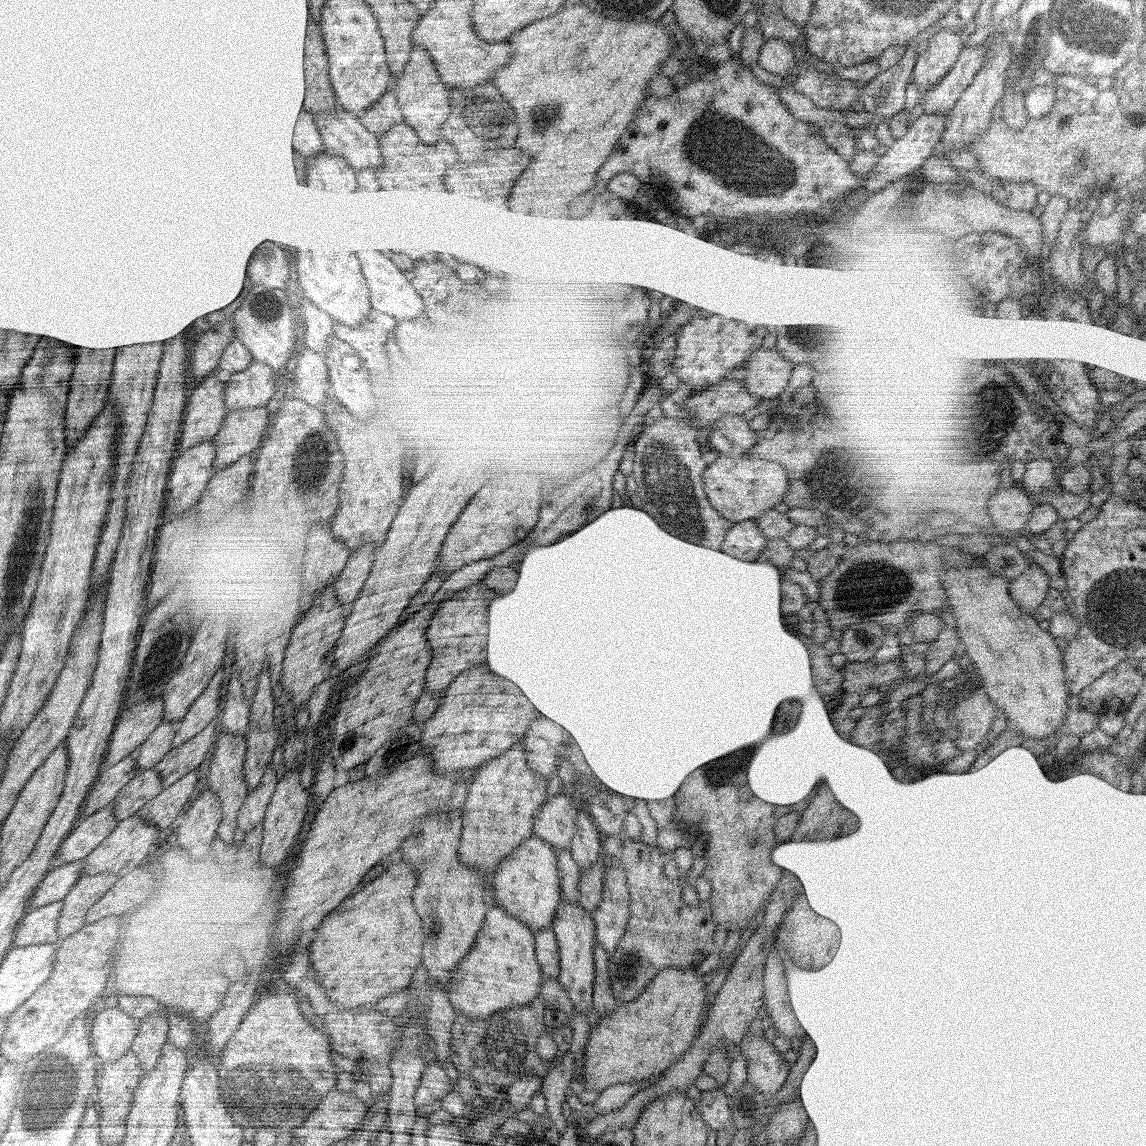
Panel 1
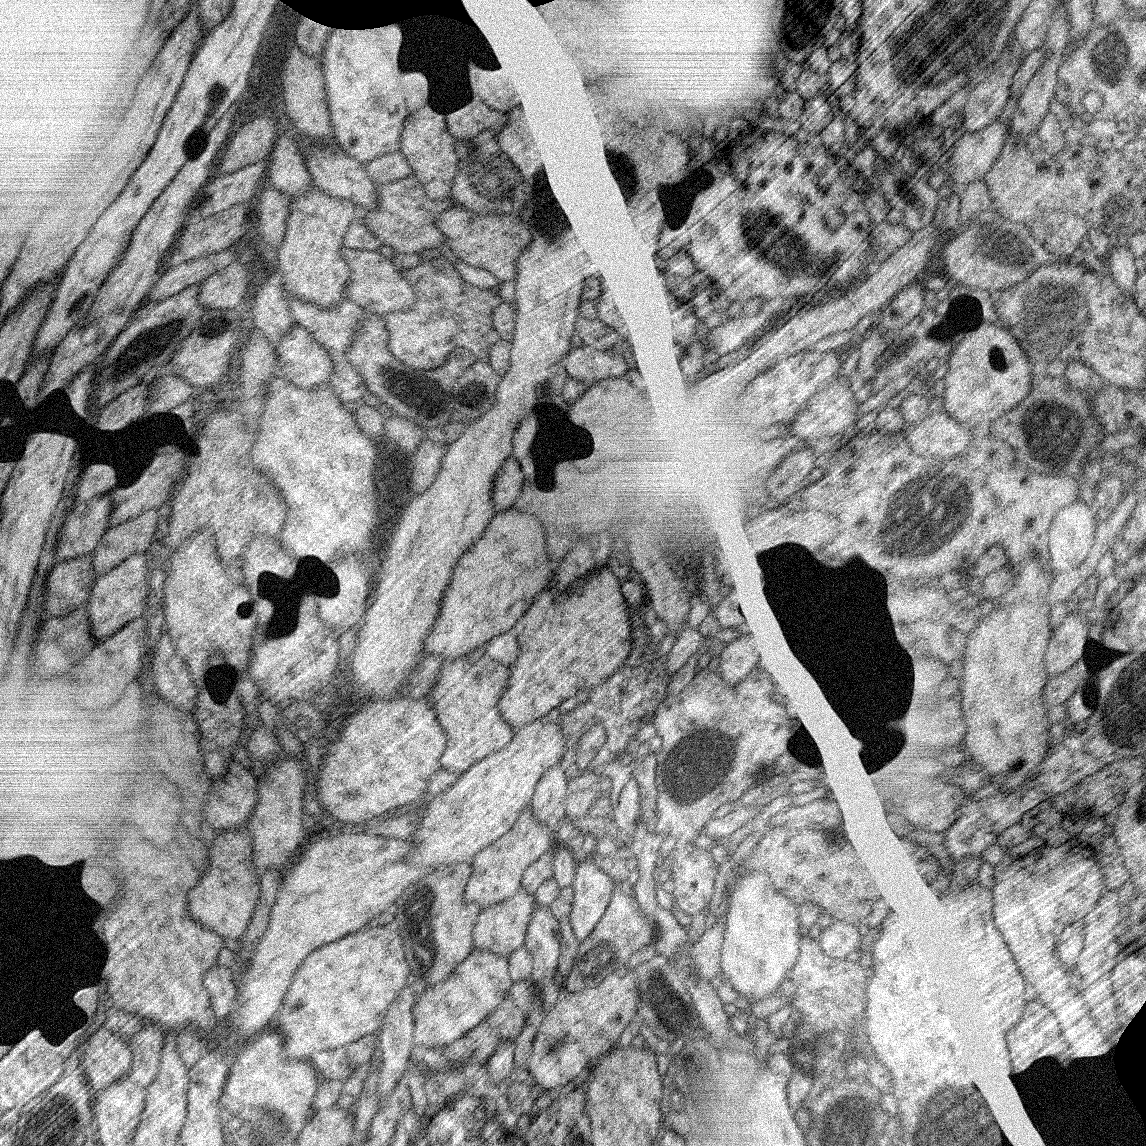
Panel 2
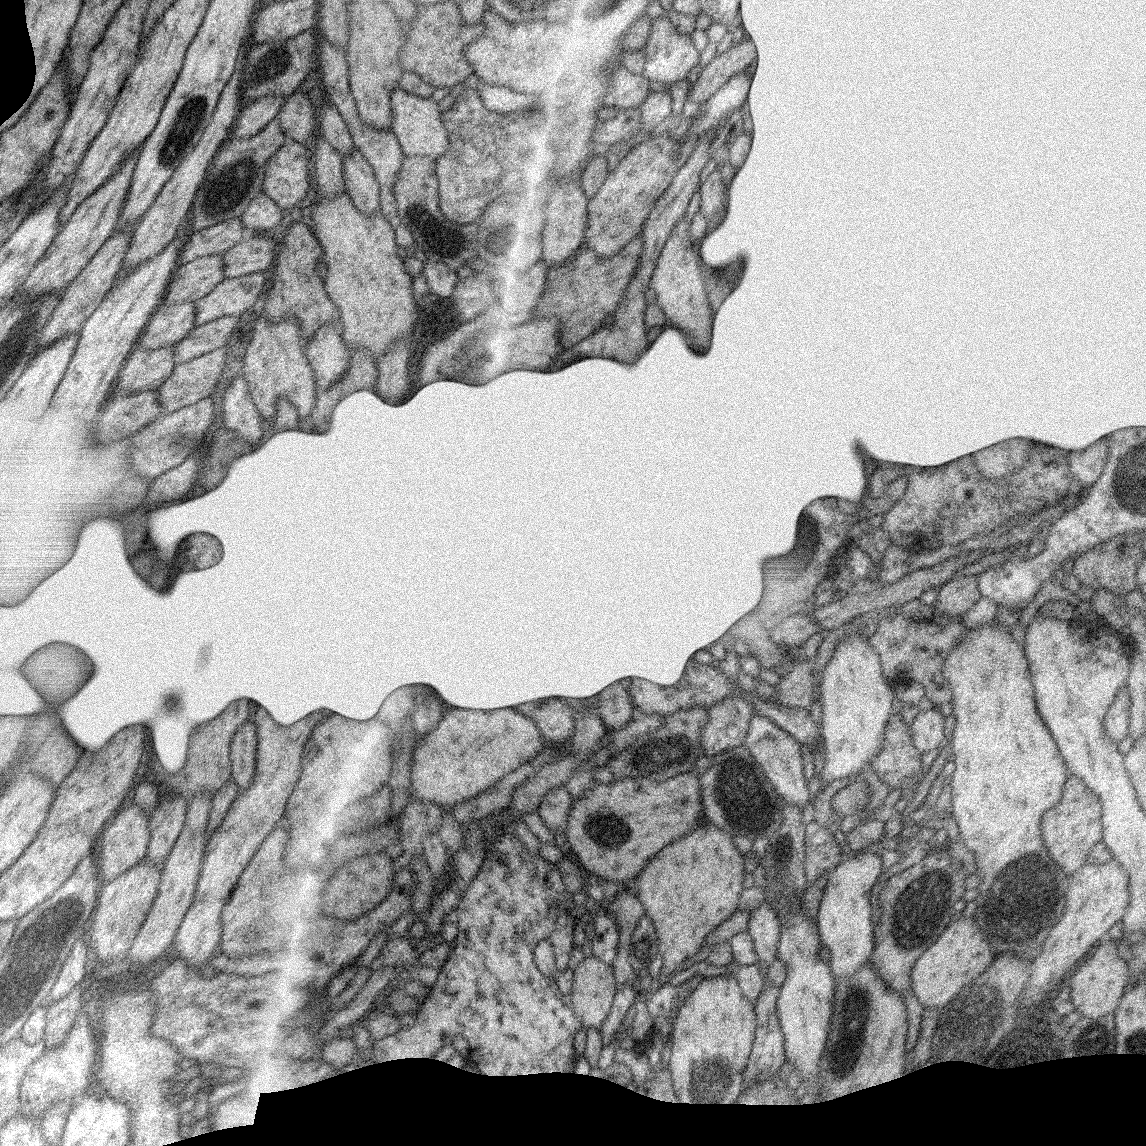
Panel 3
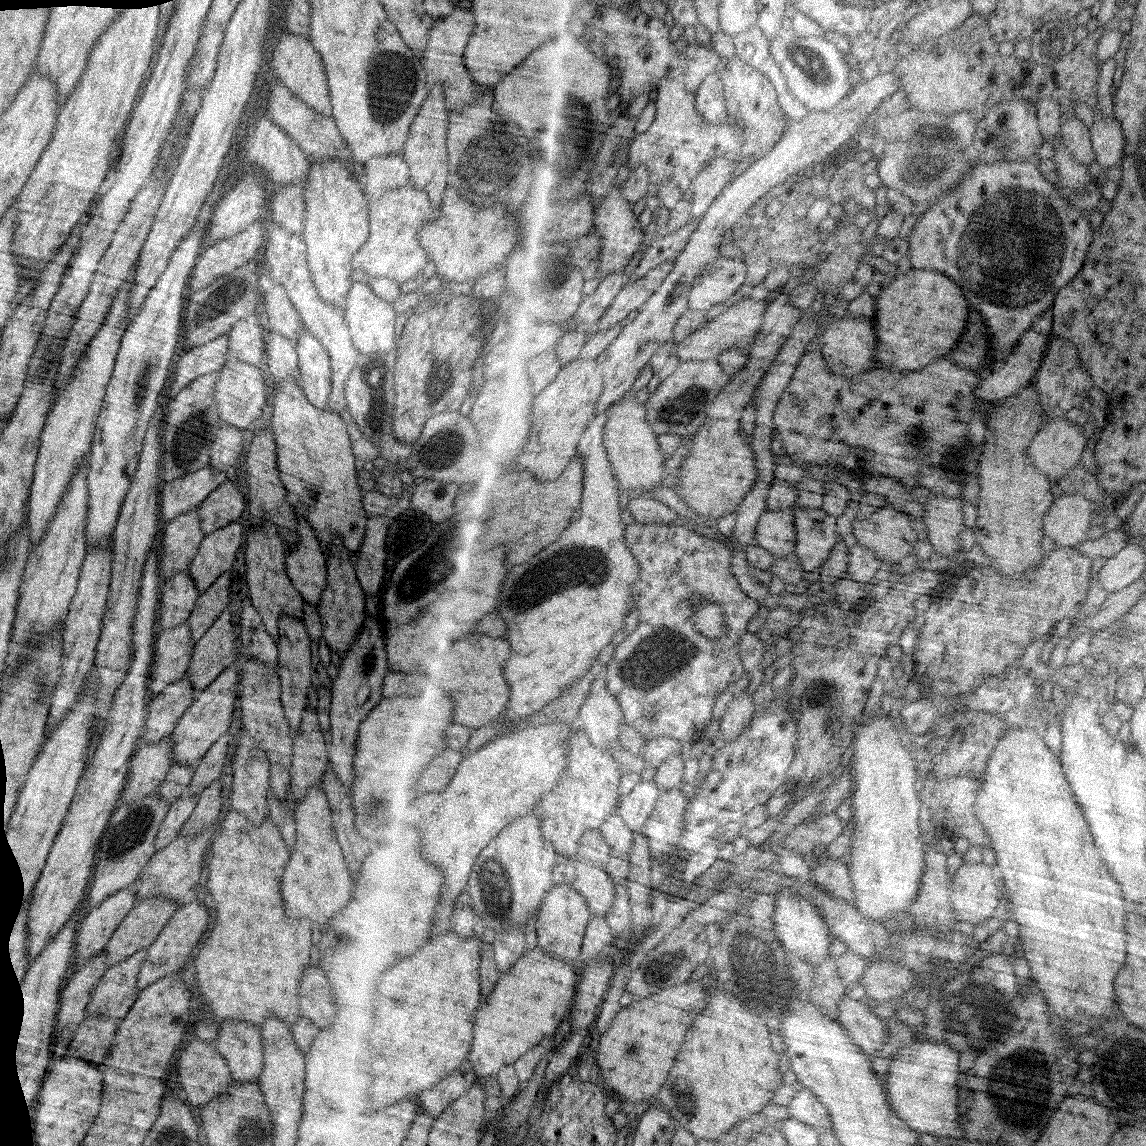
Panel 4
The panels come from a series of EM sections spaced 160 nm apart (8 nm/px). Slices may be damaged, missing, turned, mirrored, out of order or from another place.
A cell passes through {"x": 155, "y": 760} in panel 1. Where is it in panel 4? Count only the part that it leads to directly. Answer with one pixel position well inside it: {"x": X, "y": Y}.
{"x": 178, "y": 778}

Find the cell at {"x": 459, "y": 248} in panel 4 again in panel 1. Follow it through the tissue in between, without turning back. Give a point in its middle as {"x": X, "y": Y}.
{"x": 478, "y": 189}

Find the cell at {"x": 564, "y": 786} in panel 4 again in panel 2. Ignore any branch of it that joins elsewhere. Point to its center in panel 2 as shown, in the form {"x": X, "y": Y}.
{"x": 497, "y": 872}

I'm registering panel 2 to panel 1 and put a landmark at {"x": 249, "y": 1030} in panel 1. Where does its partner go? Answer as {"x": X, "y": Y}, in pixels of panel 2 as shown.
{"x": 243, "y": 1067}

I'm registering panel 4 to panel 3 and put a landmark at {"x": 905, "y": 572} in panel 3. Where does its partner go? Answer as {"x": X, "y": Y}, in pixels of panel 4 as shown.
{"x": 941, "y": 713}

